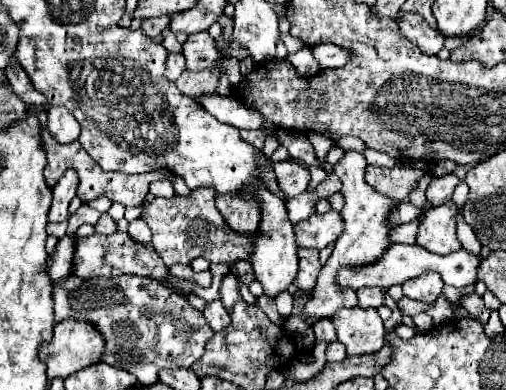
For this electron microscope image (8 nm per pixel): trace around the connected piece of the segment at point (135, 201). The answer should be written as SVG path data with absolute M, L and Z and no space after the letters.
M44 130L42 132L42 140L44 140L44 146L46 146L46 152L48 152L48 166L44 168L44 176L46 176L46 182L54 188L58 184L58 180L62 178L62 174L66 170L74 170L80 178L80 184L76 188L76 196L82 200L82 202L88 202L88 200L94 200L94 198L100 198L100 196L106 196L110 198L112 202L120 202L124 204L126 208L128 206L140 206L148 194L148 184L154 182L154 180L170 180L170 172L166 170L164 172L144 172L144 174L124 174L124 172L104 172L86 152L84 148L78 144L78 142L70 142L70 144L58 144L50 138L50 132Z

